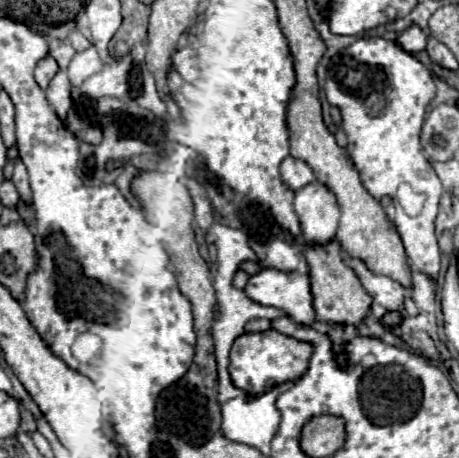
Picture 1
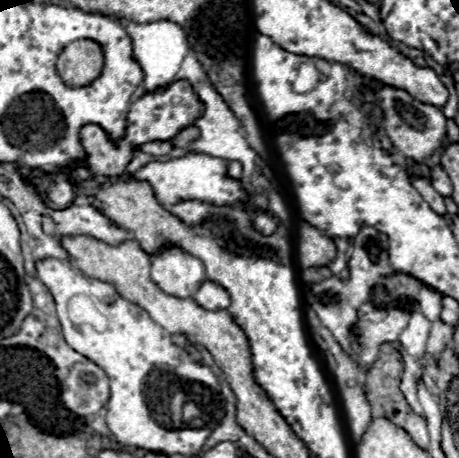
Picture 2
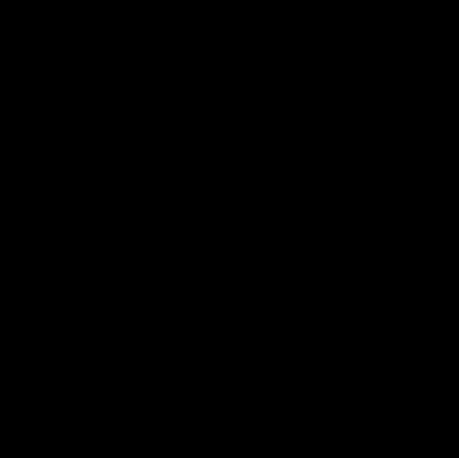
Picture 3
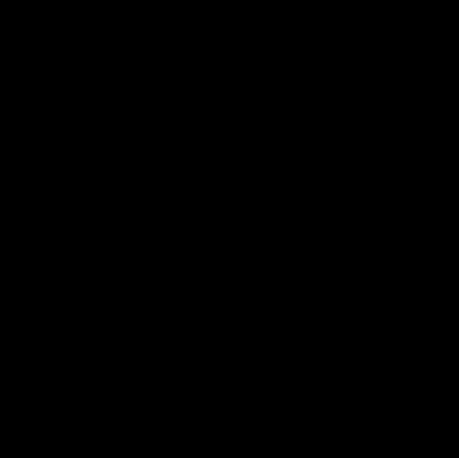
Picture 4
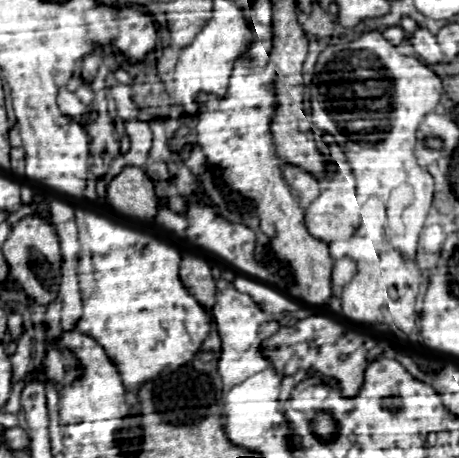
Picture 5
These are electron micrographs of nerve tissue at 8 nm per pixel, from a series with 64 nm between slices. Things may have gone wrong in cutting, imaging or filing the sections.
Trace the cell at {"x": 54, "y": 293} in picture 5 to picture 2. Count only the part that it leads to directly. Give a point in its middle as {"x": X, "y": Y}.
{"x": 416, "y": 130}

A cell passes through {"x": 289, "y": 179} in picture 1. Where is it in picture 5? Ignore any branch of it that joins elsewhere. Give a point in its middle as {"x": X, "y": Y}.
{"x": 308, "y": 189}

